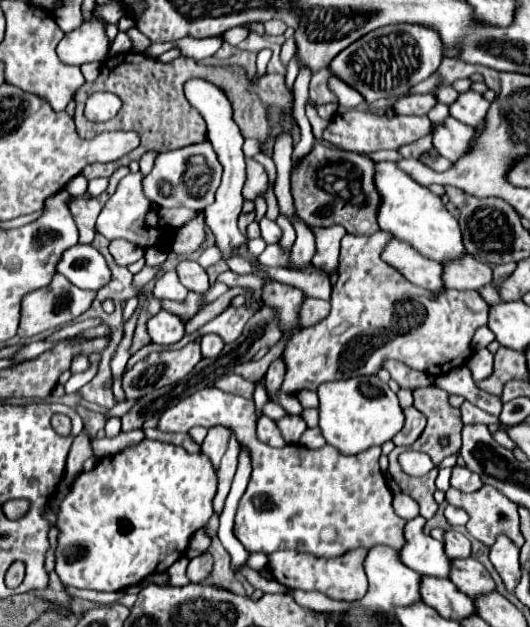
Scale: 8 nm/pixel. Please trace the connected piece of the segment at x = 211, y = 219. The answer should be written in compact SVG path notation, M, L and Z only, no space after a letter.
M190 79L184 87L186 91L186 99L190 101L190 105L194 105L202 117L206 119L206 125L208 125L208 139L216 151L216 157L218 161L222 163L224 167L224 173L222 173L222 185L218 187L216 191L216 201L206 207L206 223L208 227L212 229L214 237L216 237L216 247L220 249L222 253L222 259L228 261L230 257L236 257L238 249L244 247L244 235L242 231L238 229L238 217L240 217L240 211L242 211L242 185L246 181L246 163L244 163L244 153L242 153L242 135L238 131L238 125L234 123L232 119L232 107L230 107L230 101L226 99L226 95L214 87L212 83L206 83L204 79Z

